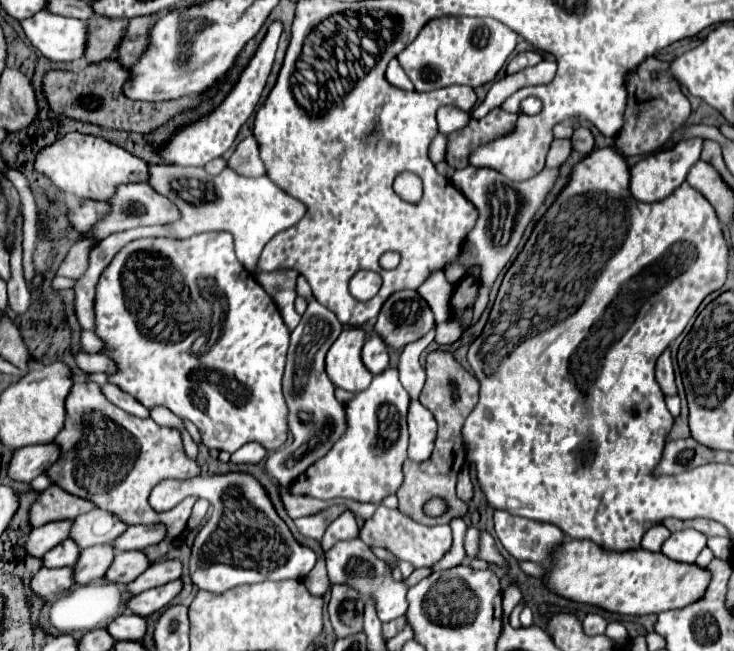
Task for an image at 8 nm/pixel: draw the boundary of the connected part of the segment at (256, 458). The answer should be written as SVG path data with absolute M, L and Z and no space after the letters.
M248 442L248 444L244 444L242 448L238 448L238 450L230 456L230 460L236 462L236 464L262 462L262 460L266 458L266 454L268 454L268 450L266 450L262 444L258 444L258 442Z

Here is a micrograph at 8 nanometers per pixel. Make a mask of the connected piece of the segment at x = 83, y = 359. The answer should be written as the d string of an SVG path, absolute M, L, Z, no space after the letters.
M78 354L76 362L84 372L112 372L112 362L104 354Z

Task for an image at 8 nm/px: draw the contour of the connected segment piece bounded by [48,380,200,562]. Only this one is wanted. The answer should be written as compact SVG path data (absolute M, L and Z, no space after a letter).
M88 380L84 384L74 384L72 386L72 390L66 398L66 422L64 422L64 428L60 430L60 434L56 436L56 444L60 446L60 458L48 470L48 476L52 478L54 484L58 484L60 488L64 488L70 494L92 500L98 508L112 512L114 516L118 516L126 524L156 524L156 522L162 522L162 524L168 526L168 538L164 542L160 542L158 546L148 546L144 550L152 562L160 560L168 552L170 542L184 530L186 520L190 516L190 510L196 502L196 498L186 498L180 504L176 504L176 508L172 508L168 512L160 512L160 514L154 512L148 504L148 494L158 482L162 482L166 478L188 480L192 476L200 476L200 466L192 458L188 458L186 452L184 452L180 430L158 426L152 418L136 418L136 416L120 410L106 396L102 396L102 390L96 382Z

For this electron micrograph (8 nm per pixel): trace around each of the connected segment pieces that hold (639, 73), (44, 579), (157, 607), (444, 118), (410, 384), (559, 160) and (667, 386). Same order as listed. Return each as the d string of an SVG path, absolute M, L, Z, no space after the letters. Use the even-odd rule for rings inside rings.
M648 58L638 66L638 70L628 78L628 110L626 110L626 122L620 134L616 136L616 148L626 156L648 156L656 150L660 150L666 140L672 136L674 130L678 130L678 124L686 124L690 102L682 94L680 86L674 84L674 80L664 72L668 68L666 62L660 62L656 58ZM658 72L660 76L654 80L650 74Z
M42 568L34 578L32 578L32 590L46 598L48 602L56 600L62 596L66 590L70 590L76 584L72 578L72 568Z
M182 580L168 582L164 586L158 586L158 588L152 588L148 592L142 592L142 594L134 596L128 602L128 608L130 608L130 612L134 612L138 616L156 614L156 612L164 610L180 594L180 590L182 590Z
M442 106L438 110L438 128L442 134L452 134L456 130L462 130L468 122L470 122L470 114L468 112L462 112L460 108L456 106Z
M434 330L428 332L424 338L408 344L400 356L400 364L398 364L398 370L400 370L400 382L404 386L404 390L410 394L412 400L418 400L422 388L424 388L424 366L420 364L420 354L422 350L434 340Z
M568 138L564 140L554 140L552 146L550 146L550 152L548 152L548 158L546 158L546 168L558 168L566 162L566 158L570 156L572 152L572 142Z
M666 350L656 364L656 380L658 380L664 396L674 396L678 392L676 382L674 382L674 368L672 368L670 350Z

